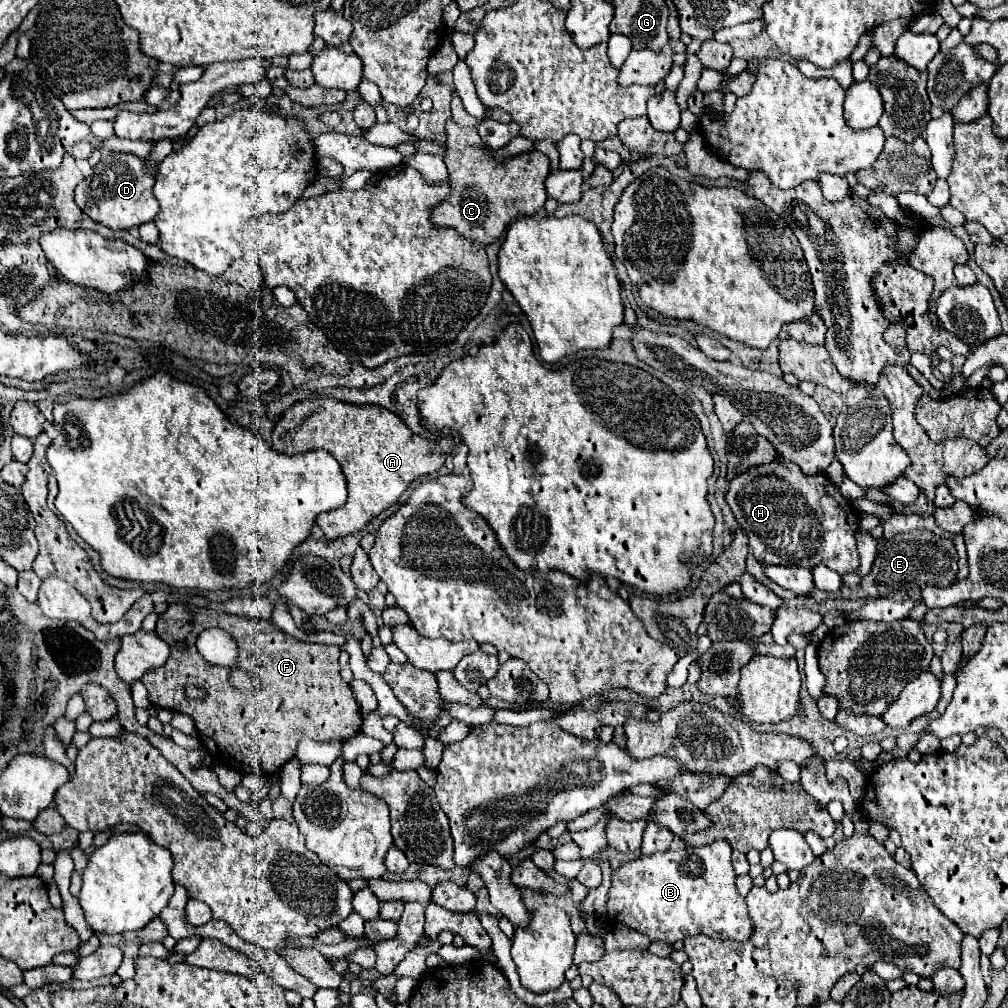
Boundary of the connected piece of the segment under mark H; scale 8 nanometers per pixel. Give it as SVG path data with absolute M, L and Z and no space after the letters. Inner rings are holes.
M775 461L731 479L725 501L749 537L755 559L763 565L797 565L807 569L825 565L841 575L859 567L855 549L857 513L825 475L803 475L793 463Z

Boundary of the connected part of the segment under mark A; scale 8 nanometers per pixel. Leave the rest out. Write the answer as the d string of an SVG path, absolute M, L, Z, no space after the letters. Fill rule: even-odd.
M317 397L295 403L283 413L273 429L273 449L285 455L325 449L339 461L347 477L347 503L317 517L317 525L325 537L337 539L361 531L381 511L395 505L413 479L439 471L447 455L455 449L455 443L451 437L437 443L423 439L395 417L395 413L377 405L343 405L343 401Z

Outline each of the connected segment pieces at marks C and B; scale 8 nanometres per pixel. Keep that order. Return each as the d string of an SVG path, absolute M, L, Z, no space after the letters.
M447 121L447 155L445 163L449 169L449 197L441 207L431 209L431 223L437 229L451 227L461 237L491 245L501 233L507 229L509 221L523 215L535 215L543 209L547 193L543 189L543 181L549 173L549 157L541 151L529 151L511 159L505 159L501 169L497 169L497 161L491 159L479 145L483 145L477 129L461 127L455 121Z
M715 839L703 847L641 855L623 863L611 875L607 921L611 925L623 923L651 941L675 943L691 935L745 941L751 937L751 919L747 917L745 897L735 889L731 851L727 841Z

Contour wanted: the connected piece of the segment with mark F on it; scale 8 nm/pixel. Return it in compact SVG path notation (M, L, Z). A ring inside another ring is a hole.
M183 603L169 605L167 611L159 615L155 633L171 647L171 657L163 667L143 675L149 701L157 709L163 707L193 717L201 743L219 765L233 767L243 775L275 775L295 755L295 745L301 739L309 737L313 741L345 741L361 729L363 719L359 705L351 687L339 675L337 647L303 645L295 637L279 631L271 621L263 619L261 623ZM209 627L227 631L235 639L239 649L239 667L247 673L257 673L261 679L259 691L239 691L231 683L231 667L211 665L201 657L195 641L199 633ZM173 643L185 643L185 647L181 649ZM259 663L263 665L263 671L255 669ZM187 685L203 687L209 695L201 701L191 701L183 693Z

